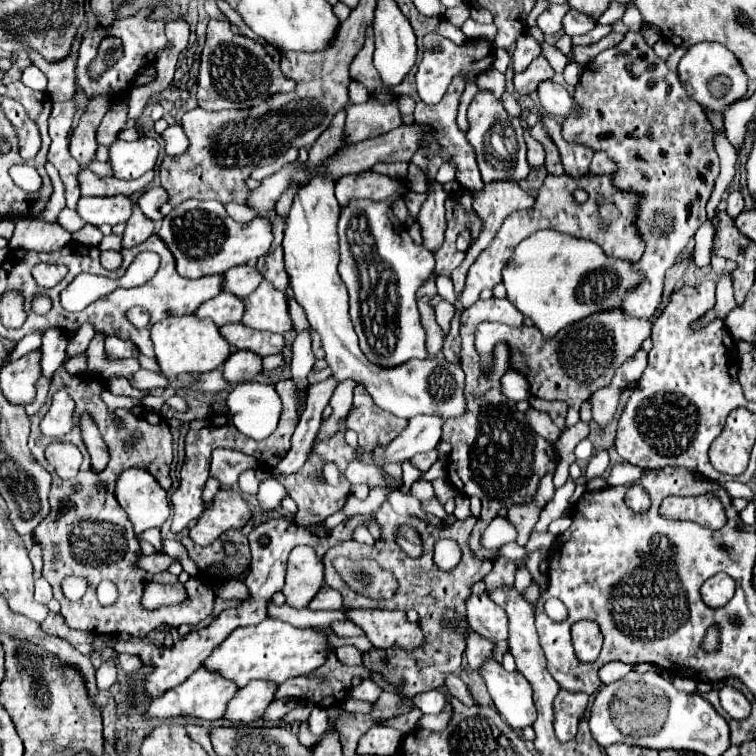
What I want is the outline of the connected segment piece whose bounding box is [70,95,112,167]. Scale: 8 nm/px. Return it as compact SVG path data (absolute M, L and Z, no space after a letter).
M102 95L98 99L92 99L88 103L86 113L82 115L78 127L74 129L72 137L70 137L70 153L72 157L80 163L80 167L86 167L90 161L94 161L94 153L96 153L96 129L102 121L102 117L106 115L106 111L110 109L110 95Z

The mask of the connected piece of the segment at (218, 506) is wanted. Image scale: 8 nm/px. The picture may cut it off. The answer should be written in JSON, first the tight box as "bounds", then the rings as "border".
{"bounds":[190,489,250,545],"border":[[[220,489],[218,495],[214,497],[212,507],[200,517],[198,525],[196,525],[194,529],[190,529],[190,539],[192,539],[194,543],[198,543],[198,545],[210,545],[210,543],[212,543],[214,539],[218,539],[224,531],[228,531],[228,529],[238,529],[238,527],[242,527],[248,519],[250,519],[250,509],[248,509],[244,497],[242,497],[240,493],[236,493],[236,491],[232,491],[232,489]]]}

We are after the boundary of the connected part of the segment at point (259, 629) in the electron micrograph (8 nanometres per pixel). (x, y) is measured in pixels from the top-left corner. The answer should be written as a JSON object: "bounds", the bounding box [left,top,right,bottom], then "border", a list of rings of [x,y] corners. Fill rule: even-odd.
{"bounds":[202,617,328,687],"border":[[[266,617],[254,627],[238,627],[238,631],[232,631],[232,635],[228,635],[228,639],[224,639],[202,665],[204,669],[234,681],[238,687],[244,687],[252,679],[280,685],[290,677],[316,671],[326,661],[328,649],[328,639],[314,629],[298,629],[280,619]]]}

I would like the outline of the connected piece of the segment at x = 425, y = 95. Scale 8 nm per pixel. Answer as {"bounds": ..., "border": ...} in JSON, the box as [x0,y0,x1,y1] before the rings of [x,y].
{"bounds":[416,33,494,103],"border":[[[430,33],[424,37],[424,55],[422,61],[418,65],[418,73],[416,73],[416,85],[418,85],[418,95],[424,103],[438,103],[442,99],[442,95],[446,93],[450,81],[454,77],[462,77],[464,81],[474,83],[478,79],[478,75],[486,73],[494,63],[494,45],[486,39],[468,39],[462,45],[454,45],[450,39]]]}

